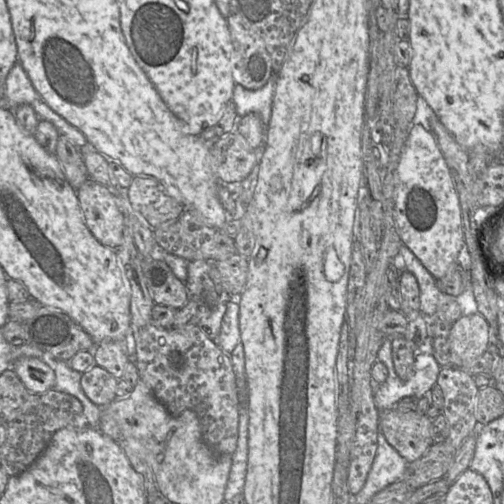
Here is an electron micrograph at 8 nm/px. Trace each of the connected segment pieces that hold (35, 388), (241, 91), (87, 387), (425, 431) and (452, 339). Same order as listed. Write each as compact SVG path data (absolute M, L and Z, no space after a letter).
M18 358L13 362L12 369L28 392L44 393L54 389L56 379L54 371L38 358Z
M272 76L262 88L257 90L249 90L240 84L236 84L232 102L238 116L243 117L249 113L256 113L260 116L265 128L267 128L272 113L275 85L276 76Z
M93 366L81 375L81 388L86 396L100 408L116 399L118 380L100 366Z
M392 408L379 413L379 431L411 463L419 459L433 444L431 421L415 410L401 412Z
M479 313L462 315L447 334L453 367L469 367L490 344L489 324Z

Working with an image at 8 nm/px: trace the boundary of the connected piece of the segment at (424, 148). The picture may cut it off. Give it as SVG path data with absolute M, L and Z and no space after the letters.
M412 124L400 154L396 169L396 187L393 196L393 217L401 242L436 279L448 271L461 268L458 255L465 245L459 195L453 173L446 163L434 134L420 124Z

